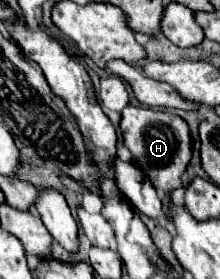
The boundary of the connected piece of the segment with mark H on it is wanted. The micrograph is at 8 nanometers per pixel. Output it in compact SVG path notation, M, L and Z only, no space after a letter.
M125 106L121 112L121 132L123 132L123 142L133 154L135 164L151 180L155 190L171 192L175 188L183 188L181 174L185 172L191 160L191 136L189 136L189 126L183 118L163 110Z

